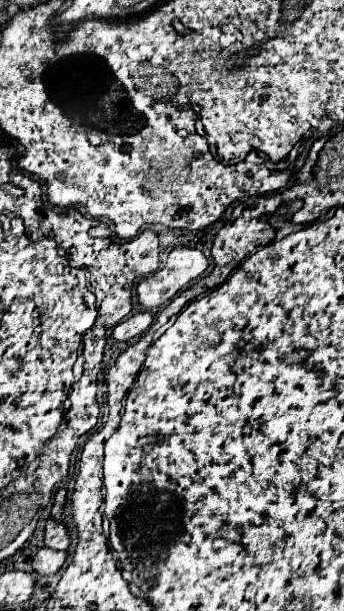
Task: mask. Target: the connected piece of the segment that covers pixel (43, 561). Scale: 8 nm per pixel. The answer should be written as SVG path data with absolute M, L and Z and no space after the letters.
M39 549L37 555L33 557L31 565L33 565L33 571L37 575L53 575L61 569L61 565L65 563L67 559L67 553L65 551L53 551L53 549Z

